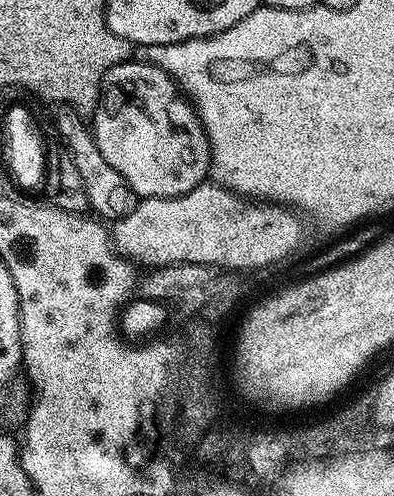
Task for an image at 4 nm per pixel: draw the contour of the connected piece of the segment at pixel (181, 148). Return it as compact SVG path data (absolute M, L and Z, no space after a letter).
M129 60L123 62L106 72L106 76L100 85L100 102L96 105L95 111L90 118L90 129L94 137L96 137L98 152L102 152L102 156L106 156L106 164L110 164L110 168L114 168L114 172L118 172L118 176L122 176L122 180L126 180L126 184L136 193L137 199L177 198L186 192L190 192L195 186L200 185L201 182L209 177L212 168L212 145L197 113L196 106L185 97L175 79L167 71L163 70L160 66L155 66L152 62L147 60L136 61Z

